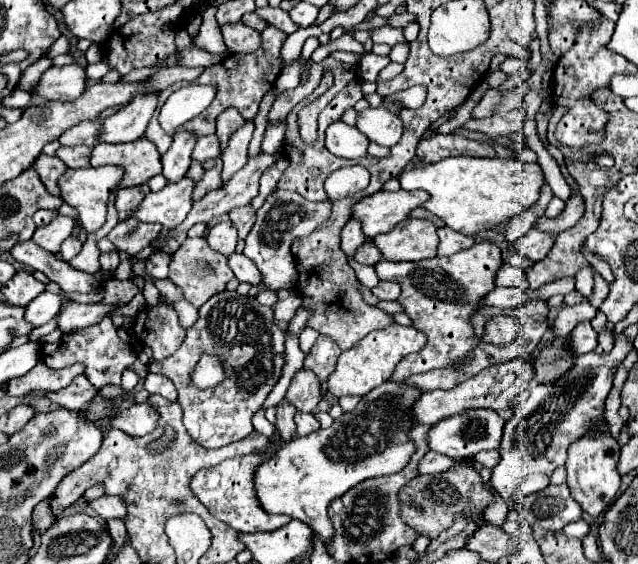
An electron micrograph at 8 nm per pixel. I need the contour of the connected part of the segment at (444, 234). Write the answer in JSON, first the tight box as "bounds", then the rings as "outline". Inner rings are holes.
{"bounds":[437,228,475,256],"outline":[[[439,228],[437,230],[439,234],[439,246],[437,246],[437,256],[451,256],[459,250],[465,250],[465,248],[471,248],[475,244],[473,236],[463,236],[461,232],[455,232],[453,228]]]}

